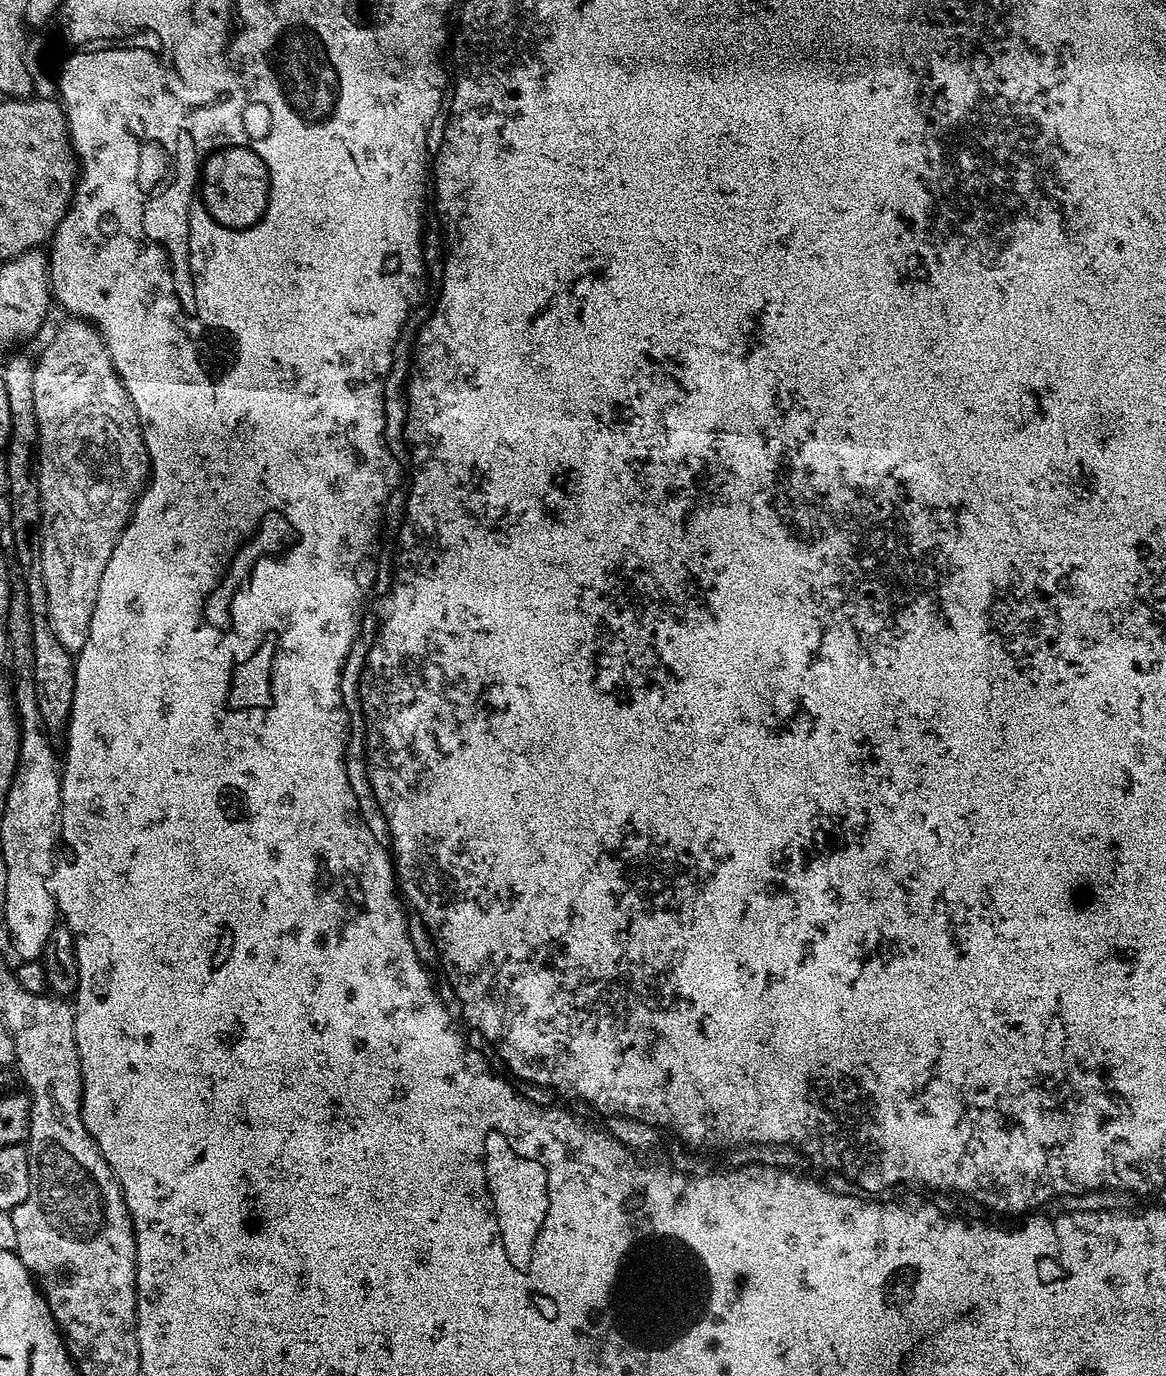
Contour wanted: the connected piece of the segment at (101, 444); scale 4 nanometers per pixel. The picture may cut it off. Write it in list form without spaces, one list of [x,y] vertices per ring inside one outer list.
[[[79,318],[65,319],[65,324],[57,330],[52,336],[52,341],[44,348],[44,353],[41,354],[40,360],[35,361],[34,364],[34,414],[36,415],[36,422],[38,424],[38,434],[40,435],[38,441],[38,483],[40,485],[40,509],[42,510],[42,527],[40,529],[40,541],[42,542],[42,578],[46,582],[46,598],[48,599],[48,622],[54,630],[54,638],[58,638],[58,642],[62,642],[62,646],[66,651],[79,654],[82,646],[86,646],[86,638],[90,634],[90,618],[94,618],[94,606],[98,602],[98,586],[102,582],[102,570],[106,570],[106,562],[110,562],[110,554],[114,554],[114,546],[118,542],[121,532],[124,527],[128,525],[129,519],[132,515],[134,507],[133,501],[139,497],[142,489],[145,487],[146,481],[150,476],[150,461],[148,459],[148,451],[144,449],[144,437],[140,431],[140,418],[133,406],[132,401],[128,398],[128,391],[124,388],[124,383],[121,382],[119,376],[116,375],[116,367],[112,365],[112,359],[108,353],[108,347],[105,346],[103,339],[99,332],[96,331],[93,325],[88,321]]]

